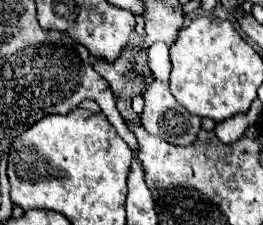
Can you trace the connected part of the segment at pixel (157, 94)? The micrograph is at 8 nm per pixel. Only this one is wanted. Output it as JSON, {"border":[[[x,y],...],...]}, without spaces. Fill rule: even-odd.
{"border":[[[154,80],[144,90],[142,124],[148,134],[166,140],[172,146],[190,146],[200,132],[200,118],[190,116],[176,102],[168,86]]]}

